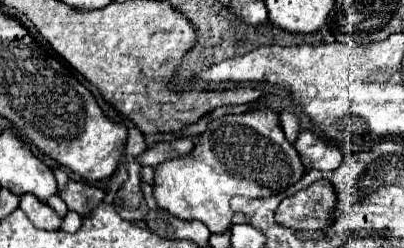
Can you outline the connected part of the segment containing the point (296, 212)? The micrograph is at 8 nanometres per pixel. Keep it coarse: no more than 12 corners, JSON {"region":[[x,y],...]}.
{"region":[[322,179],[278,205],[290,229],[322,229],[334,219],[334,187]]}

